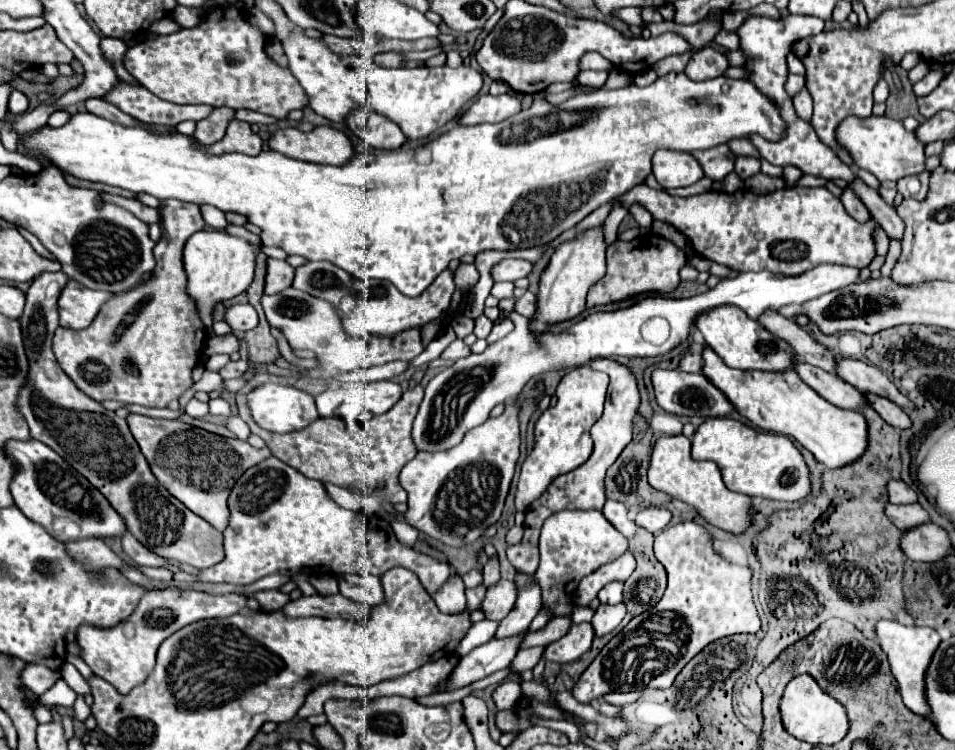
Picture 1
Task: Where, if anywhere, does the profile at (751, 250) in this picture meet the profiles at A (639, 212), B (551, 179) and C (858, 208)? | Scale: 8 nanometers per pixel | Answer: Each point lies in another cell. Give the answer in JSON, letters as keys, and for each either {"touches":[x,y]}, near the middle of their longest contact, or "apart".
{"A":{"touches":[644,207]},"B":{"touches":[629,189]},"C":{"touches":[851,215]}}

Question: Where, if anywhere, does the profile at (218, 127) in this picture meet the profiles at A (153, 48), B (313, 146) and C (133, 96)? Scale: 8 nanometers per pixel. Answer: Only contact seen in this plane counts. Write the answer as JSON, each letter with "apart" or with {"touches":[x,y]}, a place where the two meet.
{"A":{"touches":[225,106]},"B":"apart","C":{"touches":[206,117]}}

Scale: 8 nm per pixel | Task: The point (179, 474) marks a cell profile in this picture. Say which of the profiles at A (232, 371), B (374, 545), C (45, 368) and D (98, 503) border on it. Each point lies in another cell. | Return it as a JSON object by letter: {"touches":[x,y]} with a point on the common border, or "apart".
{"A":"apart","B":{"touches":[234,485]},"C":{"touches":[165,487]},"D":"apart"}

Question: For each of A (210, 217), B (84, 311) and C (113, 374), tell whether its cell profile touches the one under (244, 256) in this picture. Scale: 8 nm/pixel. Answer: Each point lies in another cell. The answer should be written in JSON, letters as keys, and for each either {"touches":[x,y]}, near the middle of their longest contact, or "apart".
{"A":{"touches":[215,228]},"B":"apart","C":{"touches":[187,279]}}

